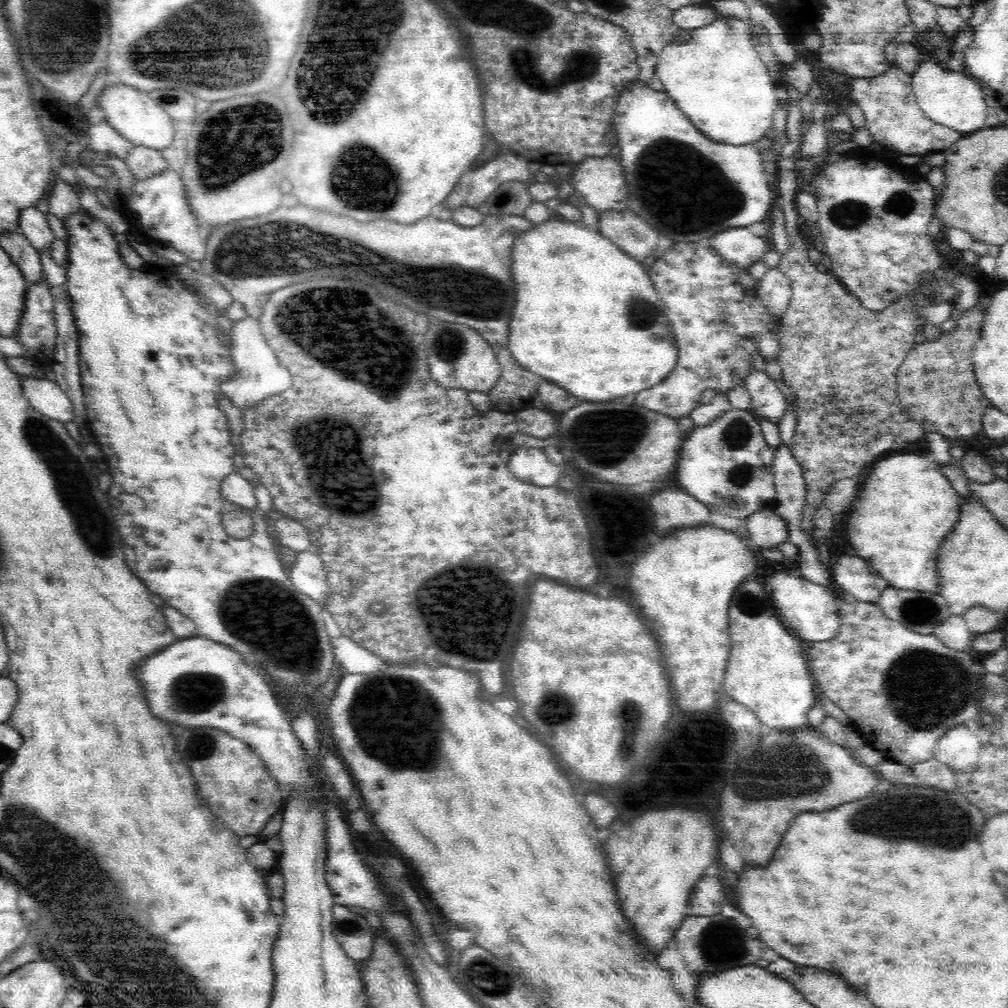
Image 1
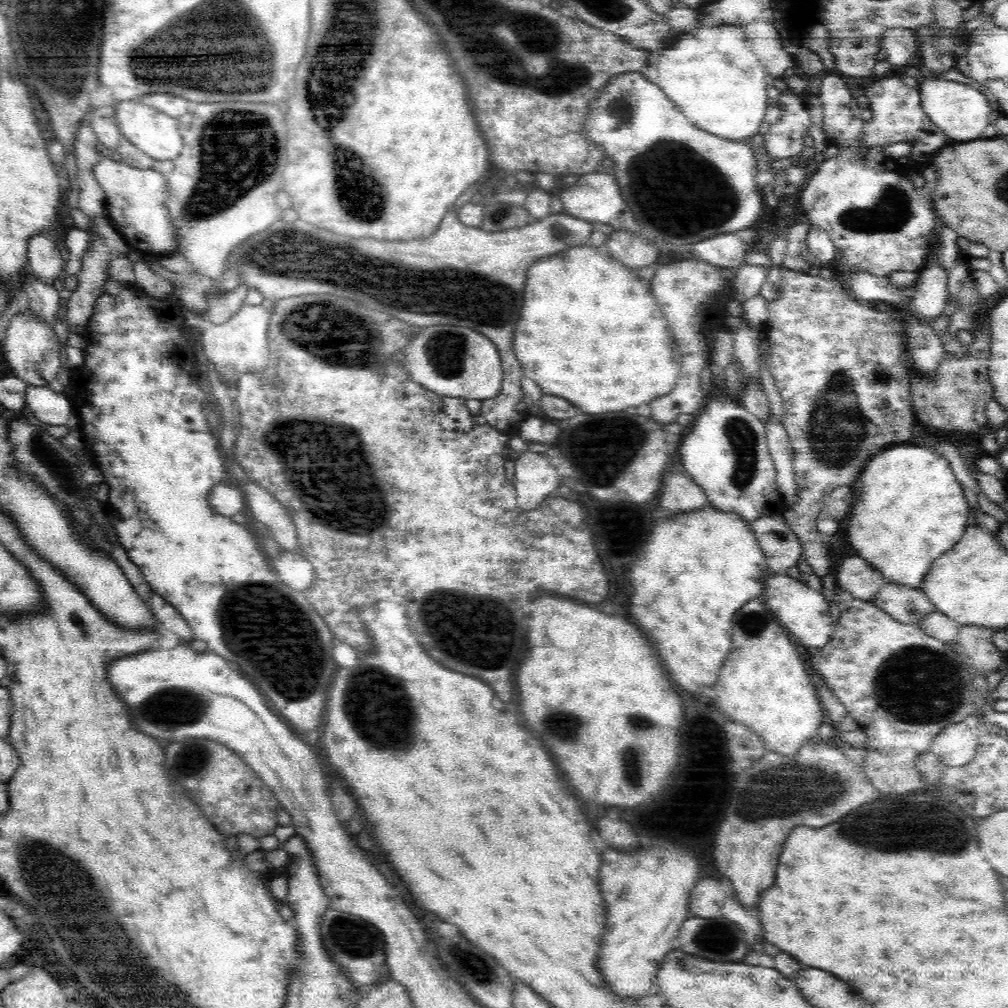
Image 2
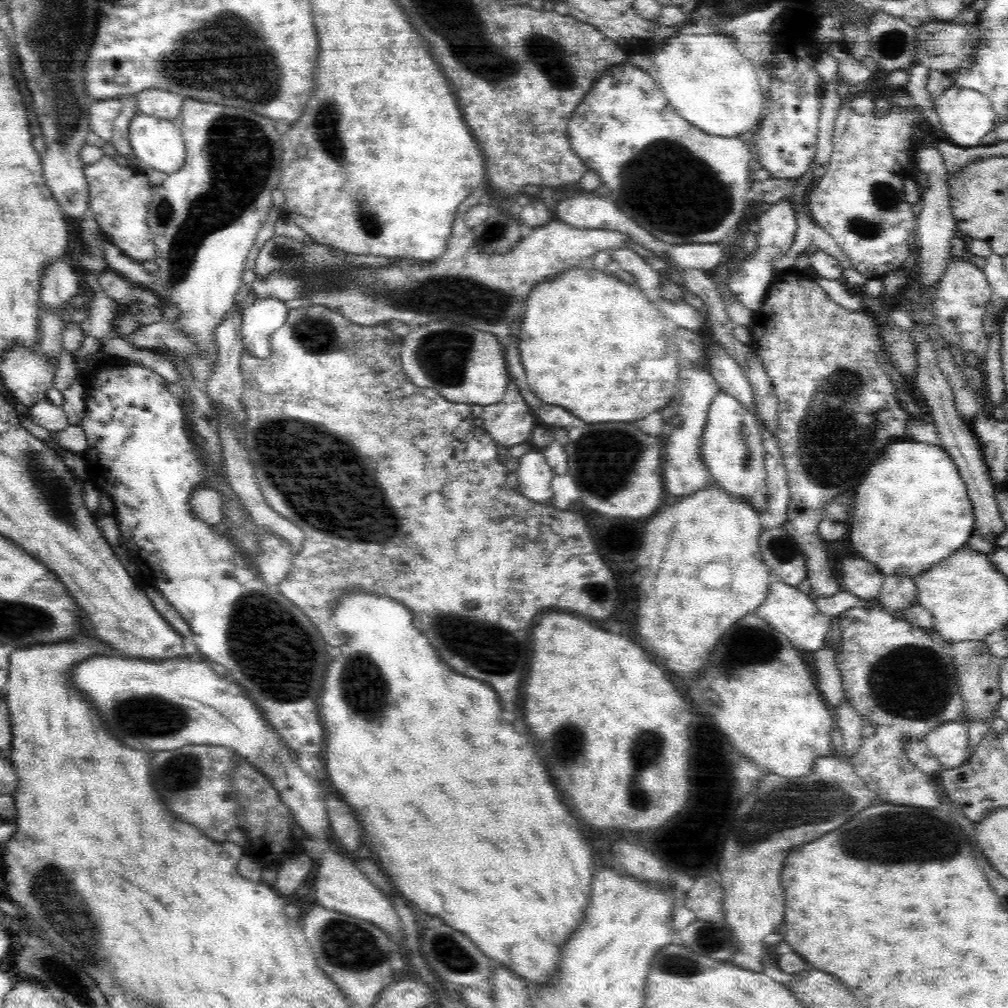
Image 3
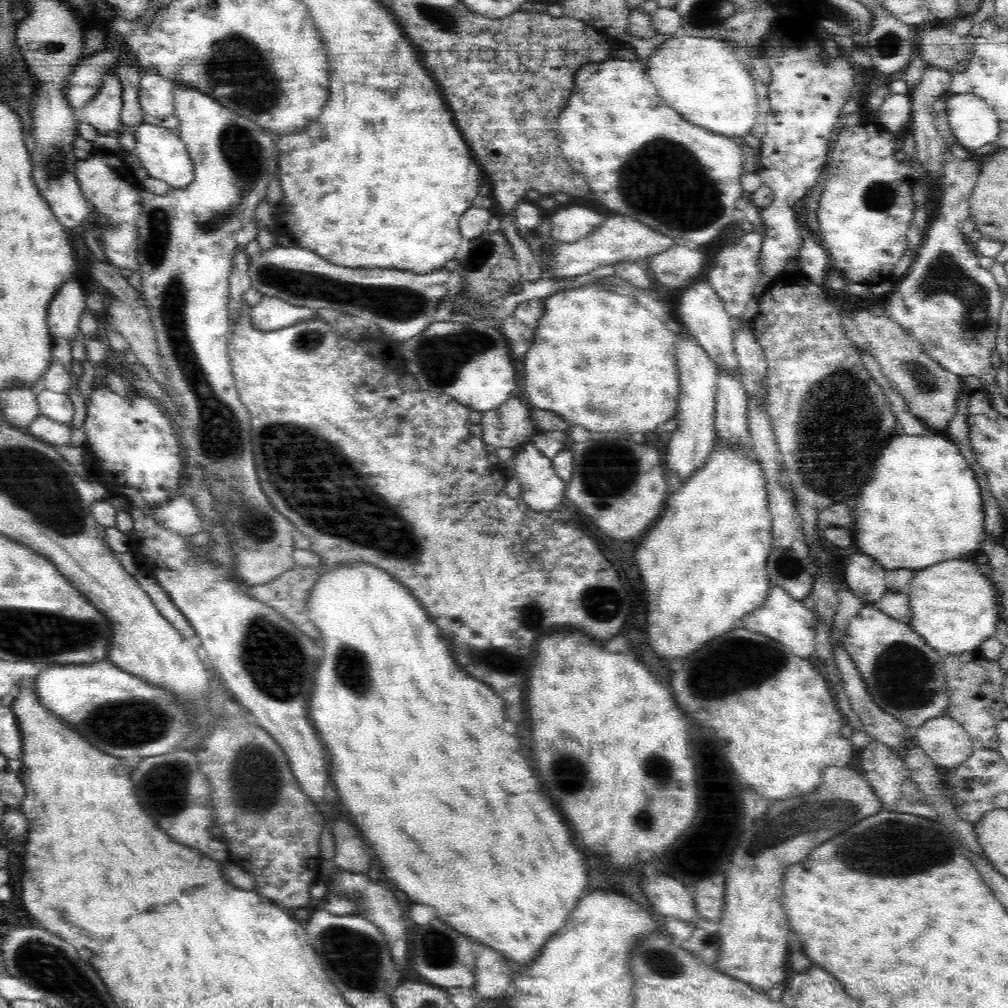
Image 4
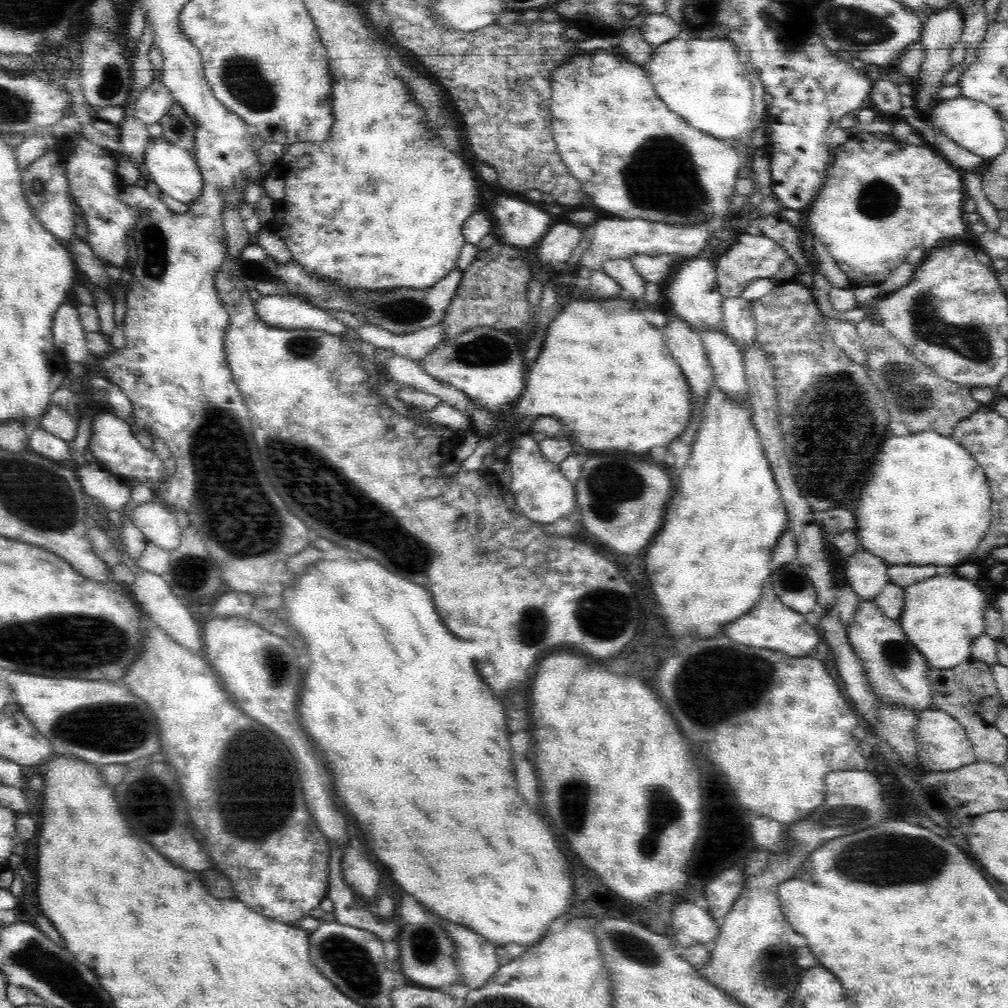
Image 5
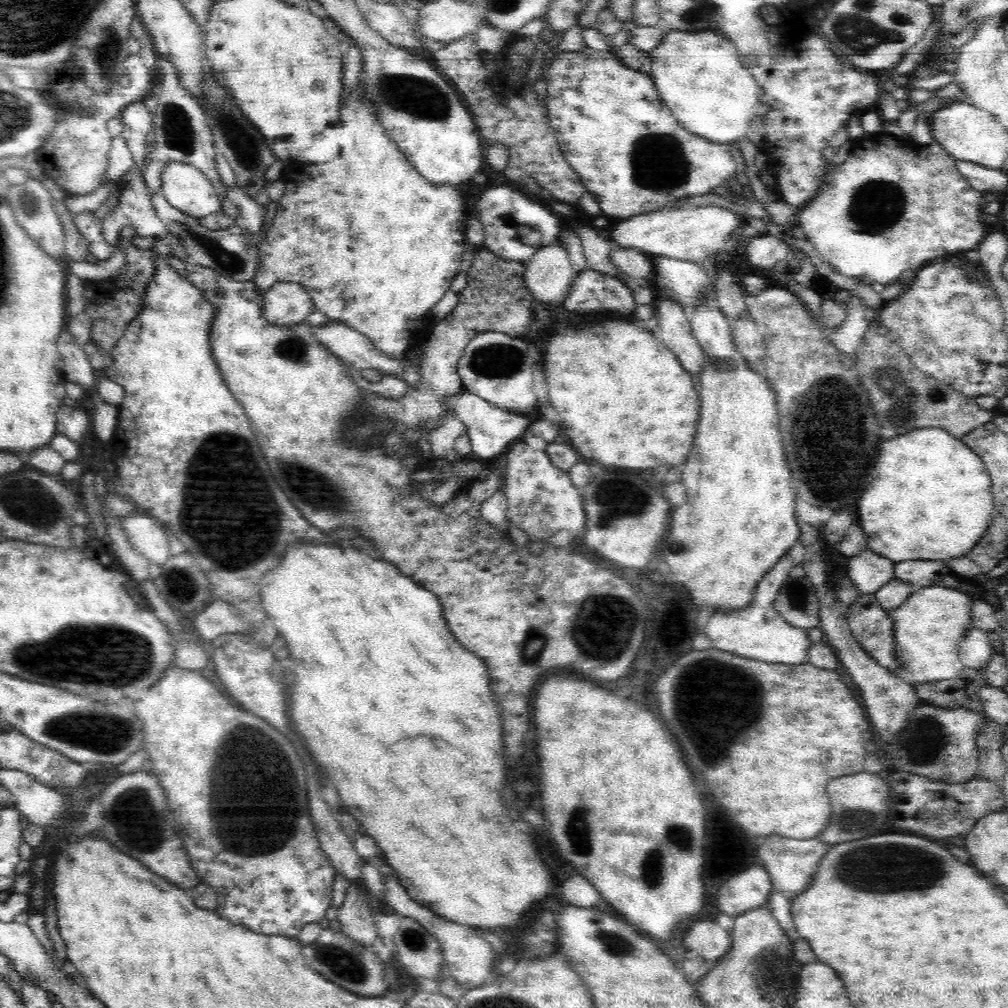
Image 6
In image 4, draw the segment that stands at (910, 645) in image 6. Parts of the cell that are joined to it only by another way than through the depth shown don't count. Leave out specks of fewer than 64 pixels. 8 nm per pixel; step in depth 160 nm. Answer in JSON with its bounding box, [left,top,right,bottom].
[904,557,1000,654]

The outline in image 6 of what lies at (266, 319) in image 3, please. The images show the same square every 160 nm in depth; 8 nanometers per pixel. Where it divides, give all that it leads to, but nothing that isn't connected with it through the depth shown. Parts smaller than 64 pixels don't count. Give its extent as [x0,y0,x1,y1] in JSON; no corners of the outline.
[263,282,315,326]

